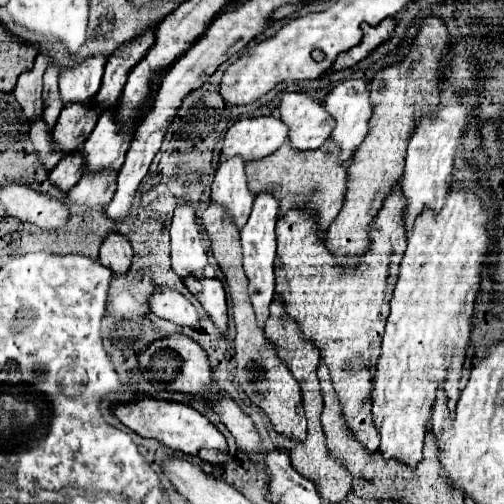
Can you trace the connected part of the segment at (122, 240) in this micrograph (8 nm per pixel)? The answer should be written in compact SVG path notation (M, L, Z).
M118 232L106 234L106 238L100 246L100 262L102 264L112 268L114 274L124 274L130 268L132 256L134 256L134 252L132 252L132 246L126 236L122 236Z

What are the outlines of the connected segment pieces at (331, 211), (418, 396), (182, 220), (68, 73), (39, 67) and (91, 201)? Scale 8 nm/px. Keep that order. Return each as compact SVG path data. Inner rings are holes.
M326 140L326 144L322 144L322 148L318 148L318 150L314 150L314 152L292 152L290 144L282 144L282 148L278 148L278 152L274 152L274 156L268 156L266 160L254 160L254 162L246 164L246 178L248 178L248 188L250 188L250 192L252 192L254 196L258 196L260 192L272 192L272 194L278 198L278 202L280 202L278 218L282 218L282 216L284 216L288 210L292 210L292 208L296 208L296 210L306 210L306 212L314 214L314 216L316 216L316 222L318 222L318 234L320 234L320 240L324 242L324 240L326 240L326 232L328 232L332 220L336 218L336 214L340 212L340 206L342 206L342 200L344 200L344 192L346 192L346 166L348 166L348 164L350 164L350 162L346 162L346 164L338 164L338 146L330 144L330 140Z
M452 188L448 192L446 204L438 214L430 210L422 212L414 222L412 232L408 234L408 248L400 264L398 284L392 296L392 310L386 322L386 334L382 340L382 356L376 366L376 376L372 384L372 418L380 434L378 452L384 460L398 460L410 468L416 468L422 460L422 446L430 414L436 402L436 390L456 382L456 374L464 372L464 346L470 336L470 322L474 312L474 300L480 288L480 270L482 260L488 252L486 236L486 212L482 210L480 200L462 188Z
M178 206L170 224L172 270L180 278L202 278L208 264L204 234L190 206Z
M94 54L84 58L72 68L62 68L60 72L60 94L62 102L84 102L90 100L102 82L106 64L106 54Z
M40 52L36 56L34 68L30 72L24 72L18 78L18 84L14 88L14 96L16 96L18 104L22 106L24 114L28 116L28 120L34 120L44 110L44 104L42 104L42 74L48 68L48 64L50 64L50 54Z
M110 168L98 172L84 172L76 186L70 188L68 200L86 206L108 206L116 192L116 176L118 170L110 172Z

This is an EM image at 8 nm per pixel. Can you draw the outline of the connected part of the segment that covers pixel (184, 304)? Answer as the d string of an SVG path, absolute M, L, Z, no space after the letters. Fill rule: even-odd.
M158 288L148 298L148 304L150 304L150 310L156 316L170 320L174 324L180 324L180 326L196 326L198 320L200 320L198 312L190 304L190 300L176 290Z

